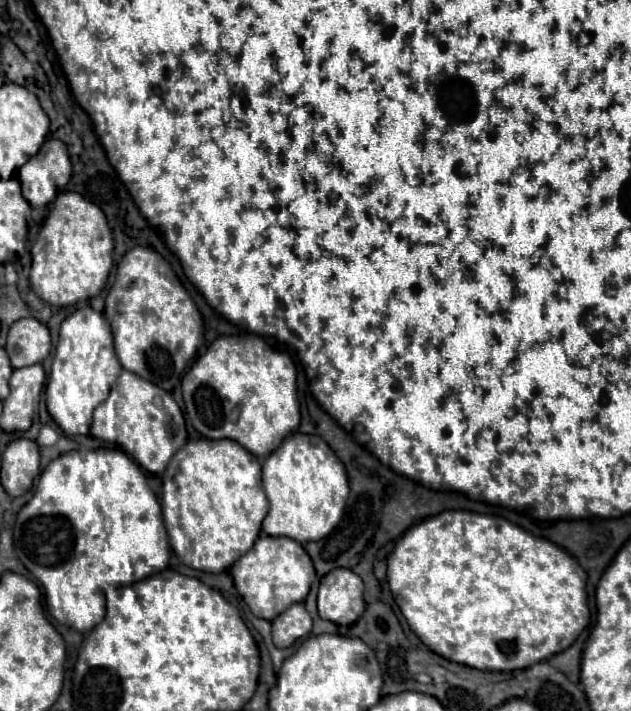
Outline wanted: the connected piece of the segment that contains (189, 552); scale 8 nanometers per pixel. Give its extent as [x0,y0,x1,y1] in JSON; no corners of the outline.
[161,439,269,573]

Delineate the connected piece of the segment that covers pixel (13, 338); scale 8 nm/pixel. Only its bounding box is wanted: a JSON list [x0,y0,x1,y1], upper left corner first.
[5,317,51,369]

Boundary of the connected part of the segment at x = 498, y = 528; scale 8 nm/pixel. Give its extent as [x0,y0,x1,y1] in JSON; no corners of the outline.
[387,511,589,671]

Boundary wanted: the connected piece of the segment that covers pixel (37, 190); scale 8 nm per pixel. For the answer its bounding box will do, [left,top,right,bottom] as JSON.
[19,139,71,207]

